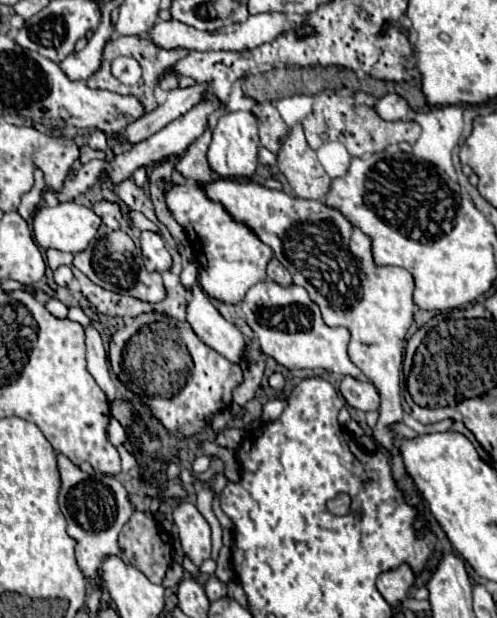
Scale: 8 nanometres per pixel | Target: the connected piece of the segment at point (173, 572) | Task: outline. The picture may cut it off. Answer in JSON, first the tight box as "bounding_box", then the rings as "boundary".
{"bounding_box":[163,562,185,588],"boundary":[[[173,562],[165,575],[163,586],[165,588],[172,588],[177,586],[184,578],[184,574],[185,572],[183,567],[177,562]]]}

